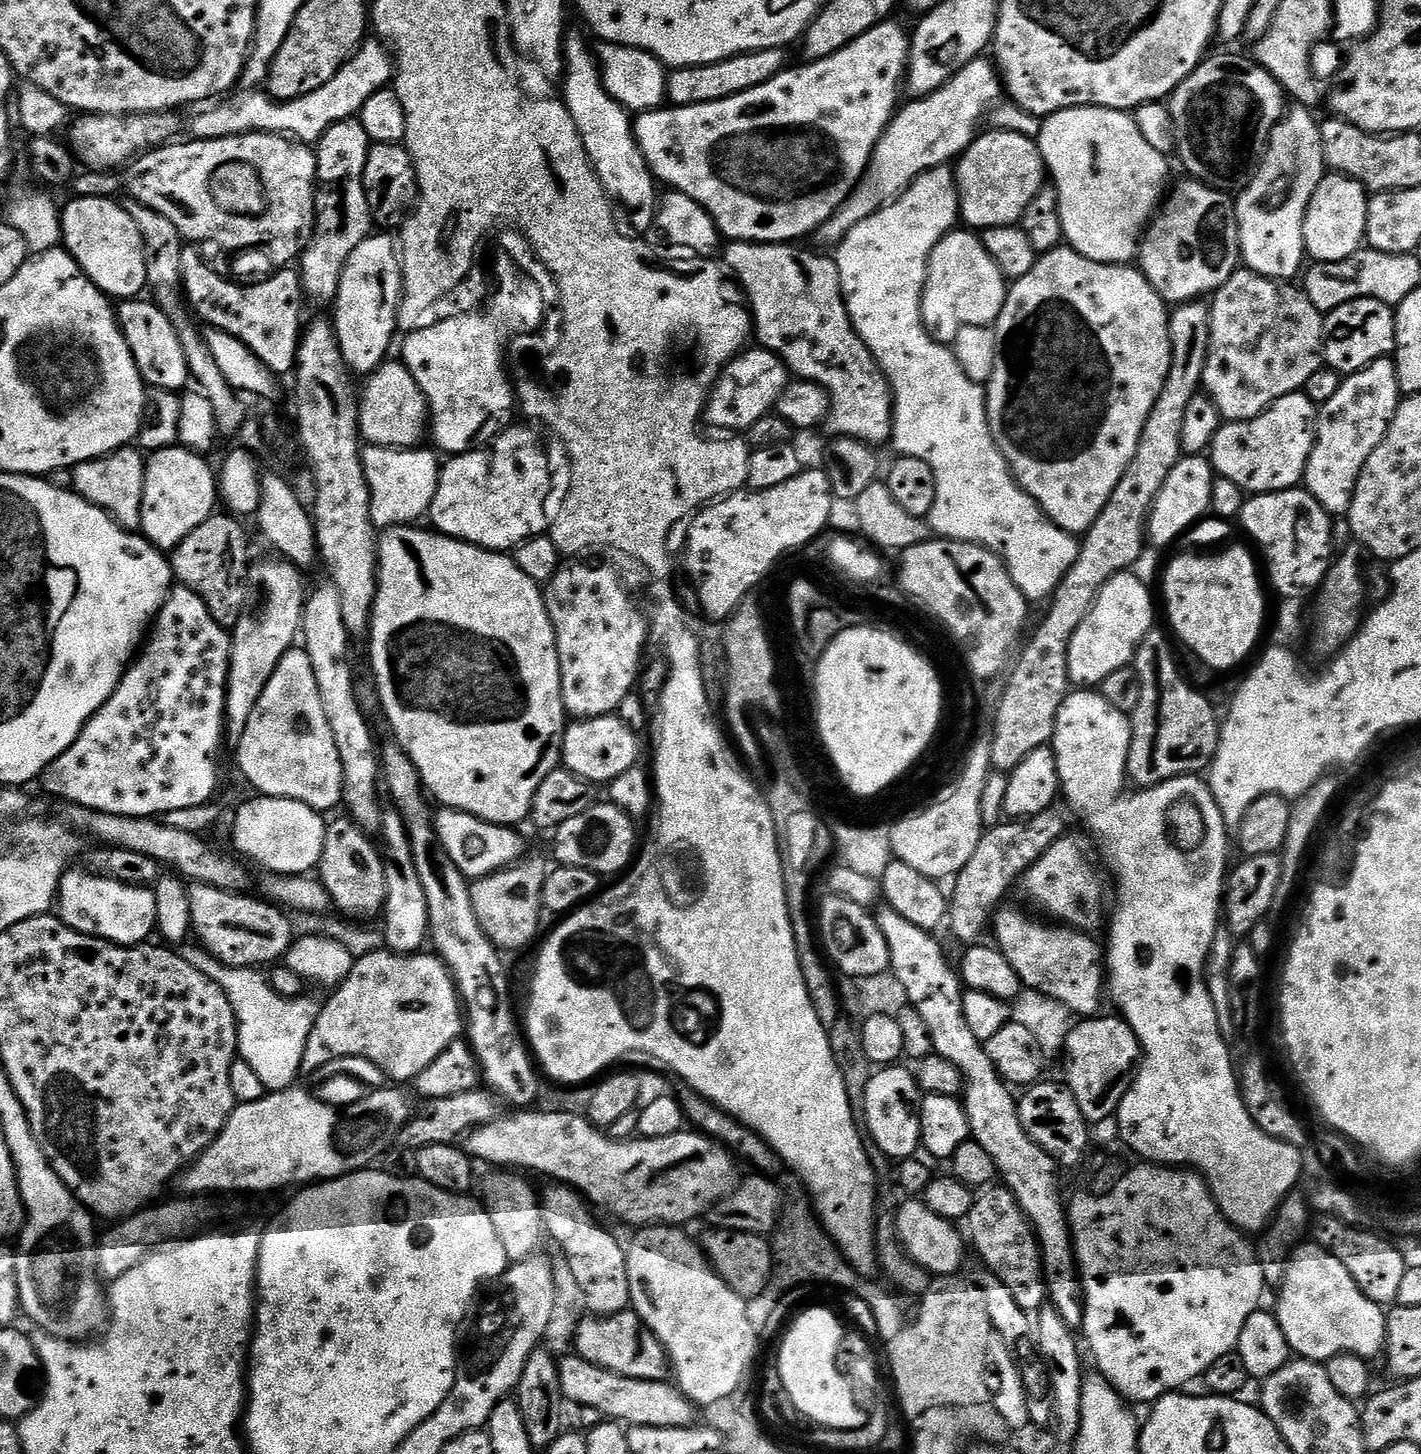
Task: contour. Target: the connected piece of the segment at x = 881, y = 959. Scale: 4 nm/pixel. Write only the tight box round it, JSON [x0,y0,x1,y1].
[818,895,890,978]

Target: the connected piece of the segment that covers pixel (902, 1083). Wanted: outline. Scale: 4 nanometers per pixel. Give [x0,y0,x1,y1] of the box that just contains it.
[866,1066,922,1162]

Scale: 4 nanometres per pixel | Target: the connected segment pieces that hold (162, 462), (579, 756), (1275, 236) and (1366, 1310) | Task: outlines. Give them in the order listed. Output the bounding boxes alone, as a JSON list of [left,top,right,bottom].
[[140,446,218,550],[560,714,641,786],[1234,106,1326,281],[1274,1246,1386,1362]]

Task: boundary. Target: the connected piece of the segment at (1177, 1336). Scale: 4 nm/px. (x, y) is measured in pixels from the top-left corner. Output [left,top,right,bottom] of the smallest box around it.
[1070,1162,1266,1405]

